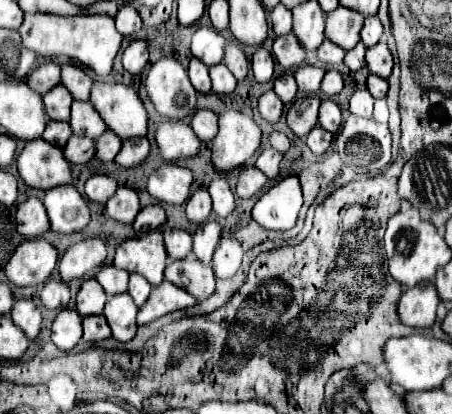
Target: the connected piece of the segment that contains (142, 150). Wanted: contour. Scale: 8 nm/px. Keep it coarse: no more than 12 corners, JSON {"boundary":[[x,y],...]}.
{"boundary":[[130,137],[116,155],[122,167],[136,167],[150,155],[146,137]]}

